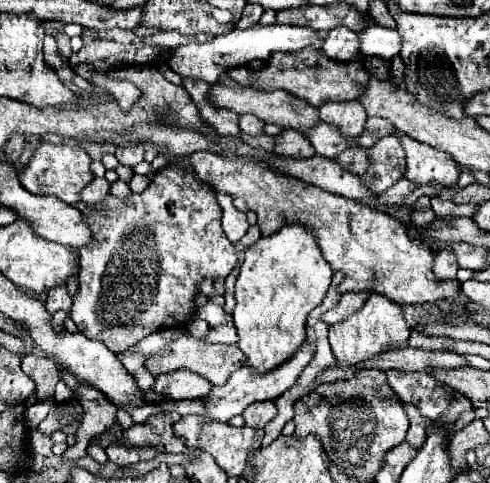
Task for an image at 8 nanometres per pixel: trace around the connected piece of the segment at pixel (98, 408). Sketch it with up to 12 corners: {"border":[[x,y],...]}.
{"border":[[88,384],[74,390],[84,410],[77,442],[56,461],[85,457],[91,439],[112,427],[118,407]]}

